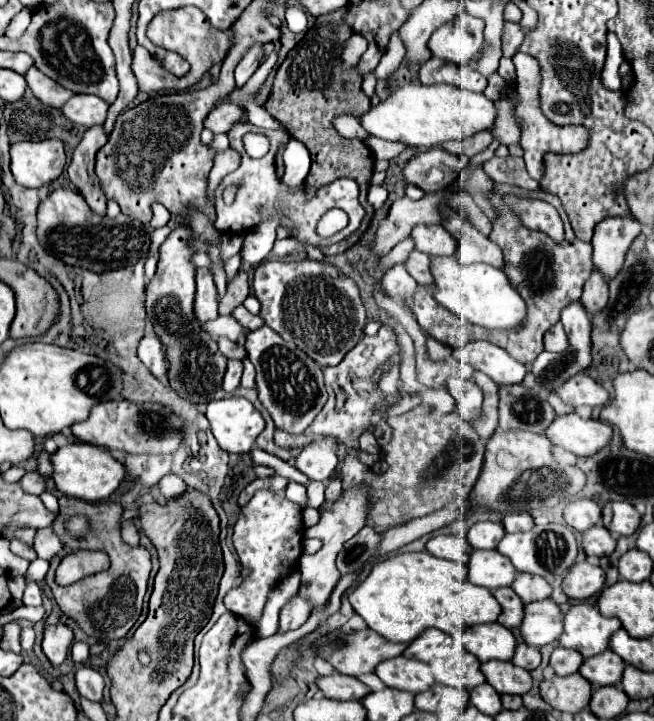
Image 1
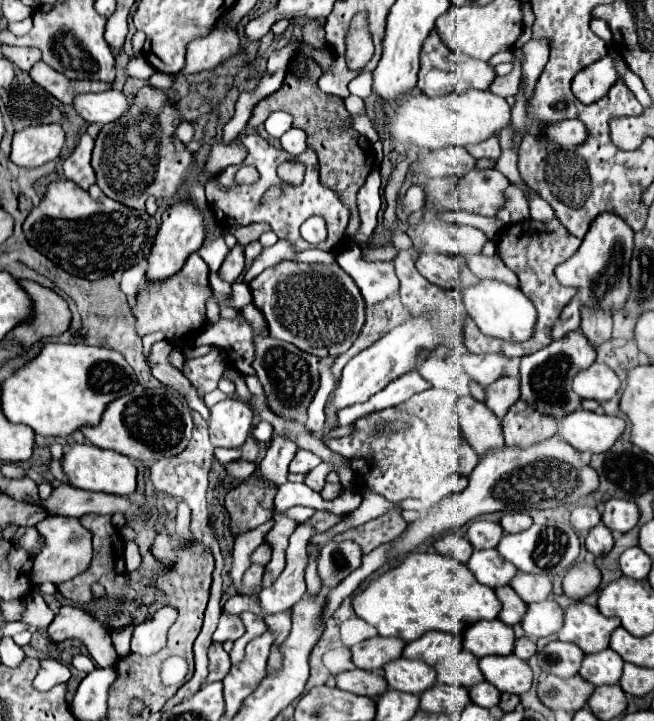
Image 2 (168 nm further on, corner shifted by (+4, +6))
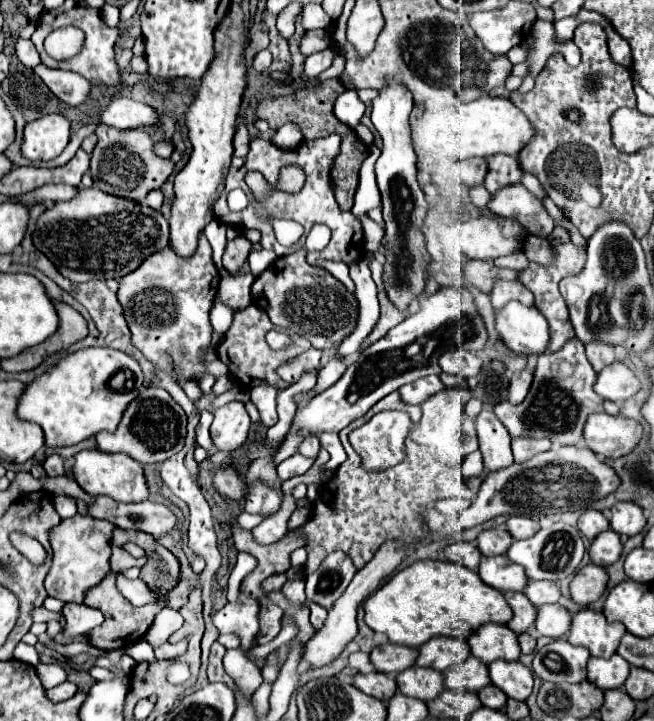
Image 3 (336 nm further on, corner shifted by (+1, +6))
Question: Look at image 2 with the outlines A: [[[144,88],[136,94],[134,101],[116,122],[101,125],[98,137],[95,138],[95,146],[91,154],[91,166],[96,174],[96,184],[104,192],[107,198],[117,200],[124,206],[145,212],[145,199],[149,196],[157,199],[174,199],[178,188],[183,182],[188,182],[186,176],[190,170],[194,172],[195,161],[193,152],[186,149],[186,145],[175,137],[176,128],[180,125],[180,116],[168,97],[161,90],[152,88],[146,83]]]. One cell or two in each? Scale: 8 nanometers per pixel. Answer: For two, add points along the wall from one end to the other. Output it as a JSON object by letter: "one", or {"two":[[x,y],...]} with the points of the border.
{"A":"one"}

